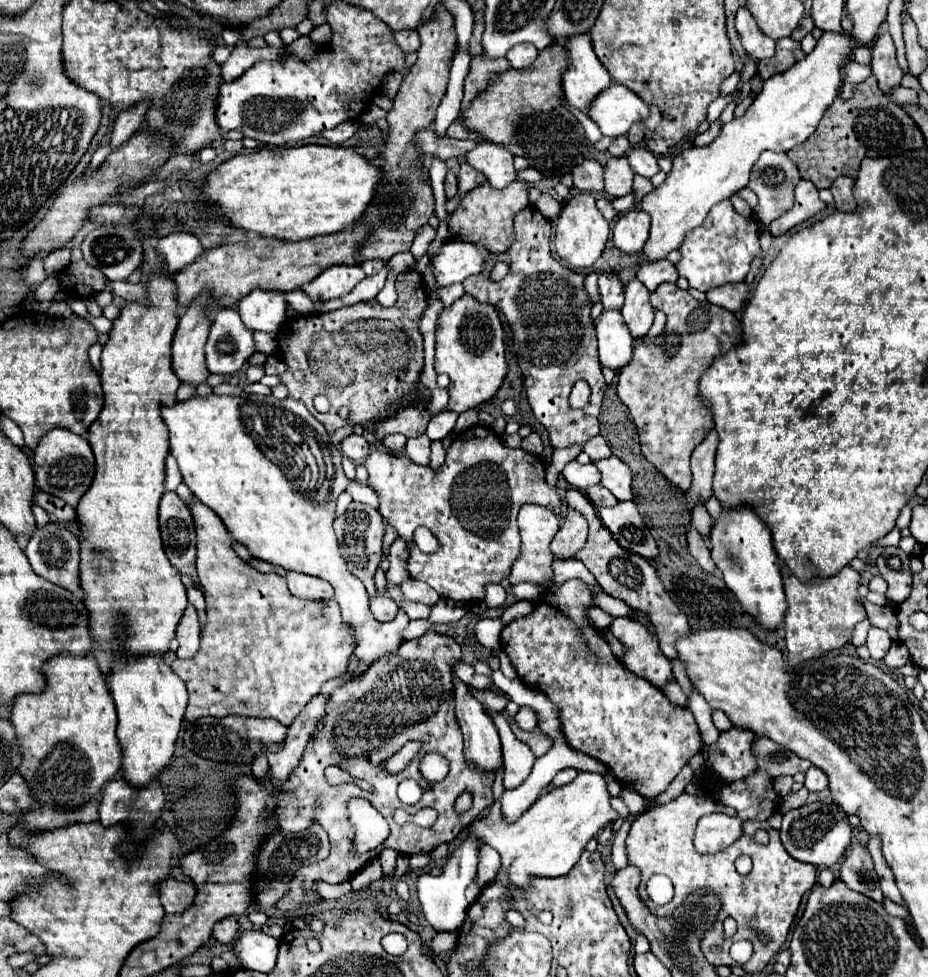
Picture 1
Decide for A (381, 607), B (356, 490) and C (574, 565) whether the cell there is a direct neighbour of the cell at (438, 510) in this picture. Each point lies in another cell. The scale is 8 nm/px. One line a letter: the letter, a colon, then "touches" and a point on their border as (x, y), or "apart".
A: apart
B: touches (375, 493)
C: touches (564, 558)

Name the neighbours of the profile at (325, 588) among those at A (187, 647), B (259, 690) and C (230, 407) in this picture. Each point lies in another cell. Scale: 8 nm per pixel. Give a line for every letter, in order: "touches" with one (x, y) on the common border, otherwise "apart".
A: apart
B: touches (301, 597)
C: touches (315, 576)

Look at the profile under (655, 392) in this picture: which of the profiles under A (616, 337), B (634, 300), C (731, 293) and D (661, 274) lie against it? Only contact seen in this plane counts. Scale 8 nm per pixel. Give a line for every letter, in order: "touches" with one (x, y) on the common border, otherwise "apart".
A: touches (631, 357)
B: touches (650, 302)
C: touches (722, 307)
D: touches (663, 282)

